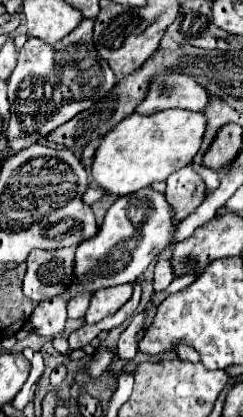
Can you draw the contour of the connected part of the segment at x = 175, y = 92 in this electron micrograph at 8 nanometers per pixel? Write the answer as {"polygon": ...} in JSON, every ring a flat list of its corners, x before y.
{"polygon":[[161,73,161,77,151,79,151,91,143,99,143,103,135,109,139,115,153,115,163,109,189,109,189,111,203,111,203,107,209,103,207,89,199,85,193,77,185,73]]}

